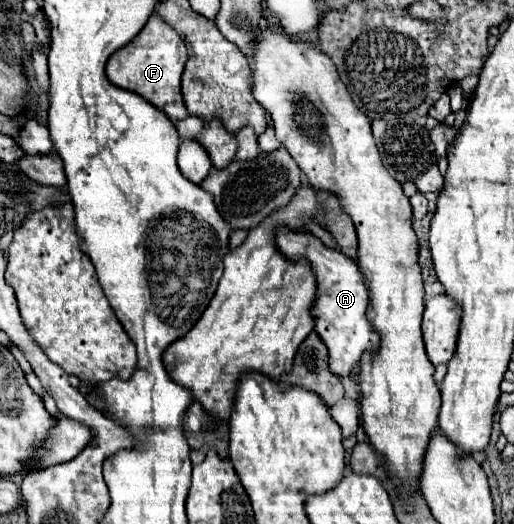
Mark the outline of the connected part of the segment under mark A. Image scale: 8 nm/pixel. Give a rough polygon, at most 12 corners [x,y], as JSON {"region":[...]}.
{"region":[[275,226],[277,250],[313,266],[315,332],[335,376],[379,334],[355,260],[309,232]]}

